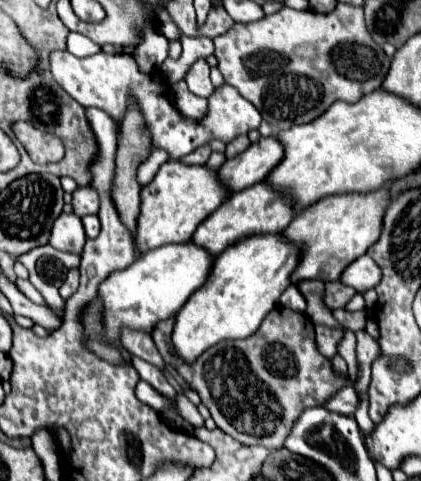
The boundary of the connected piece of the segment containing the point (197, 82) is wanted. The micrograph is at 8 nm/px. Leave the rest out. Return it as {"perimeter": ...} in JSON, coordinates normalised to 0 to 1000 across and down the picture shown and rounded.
{"perimeter":[[[466,129],[447,154],[442,154],[442,175],[447,175],[447,187],[466,200],[480,200],[480,204],[499,204],[499,191],[508,191],[508,179],[499,170],[499,141],[489,129]]]}

